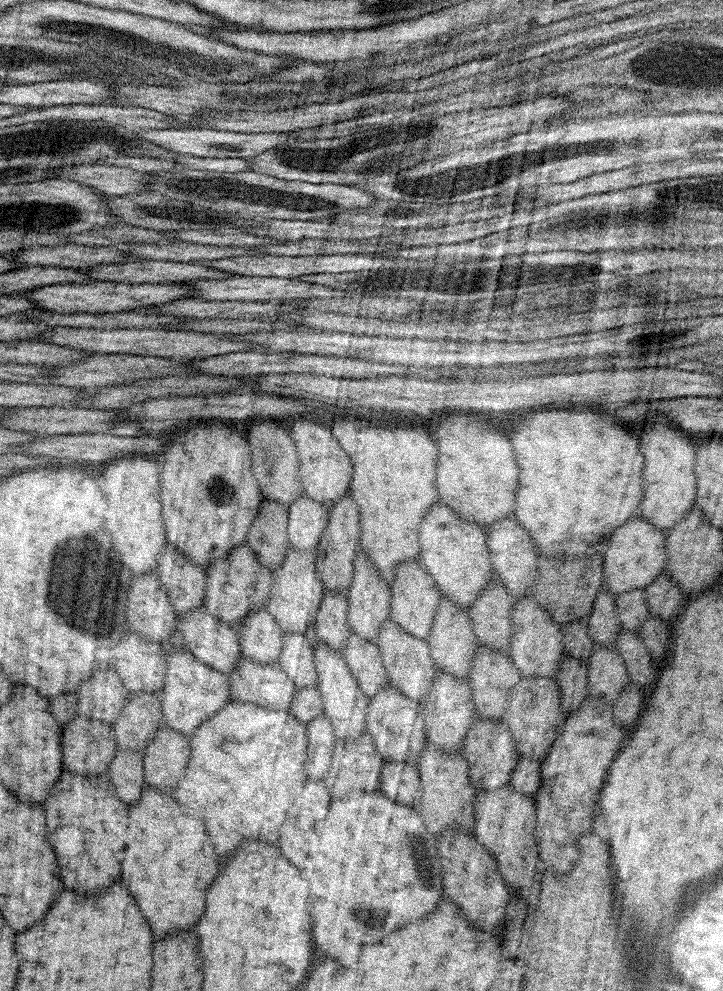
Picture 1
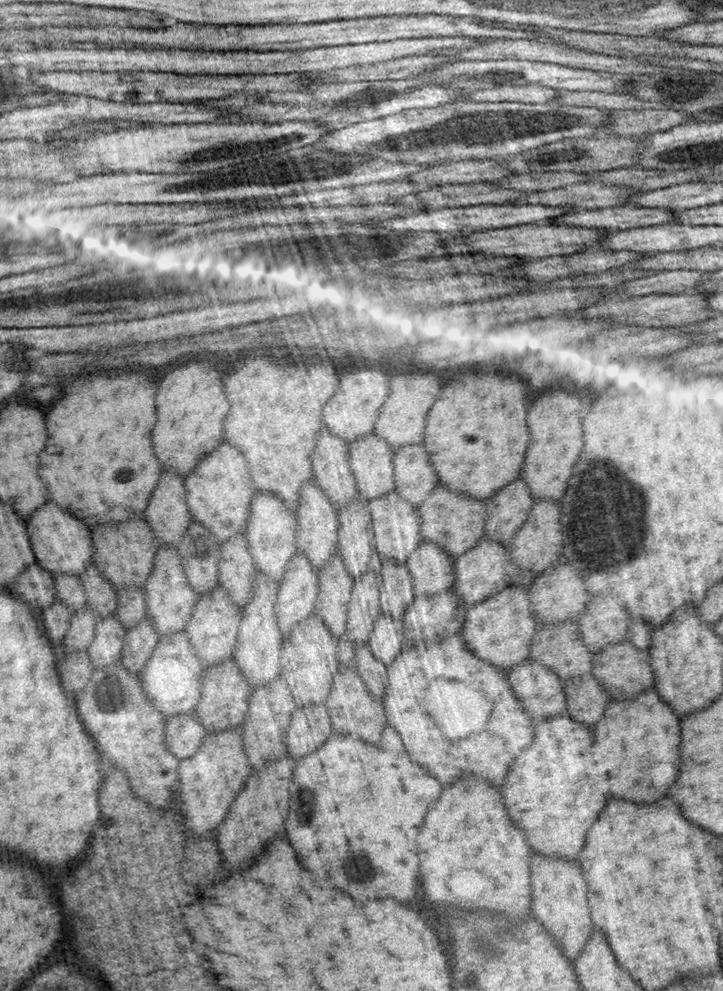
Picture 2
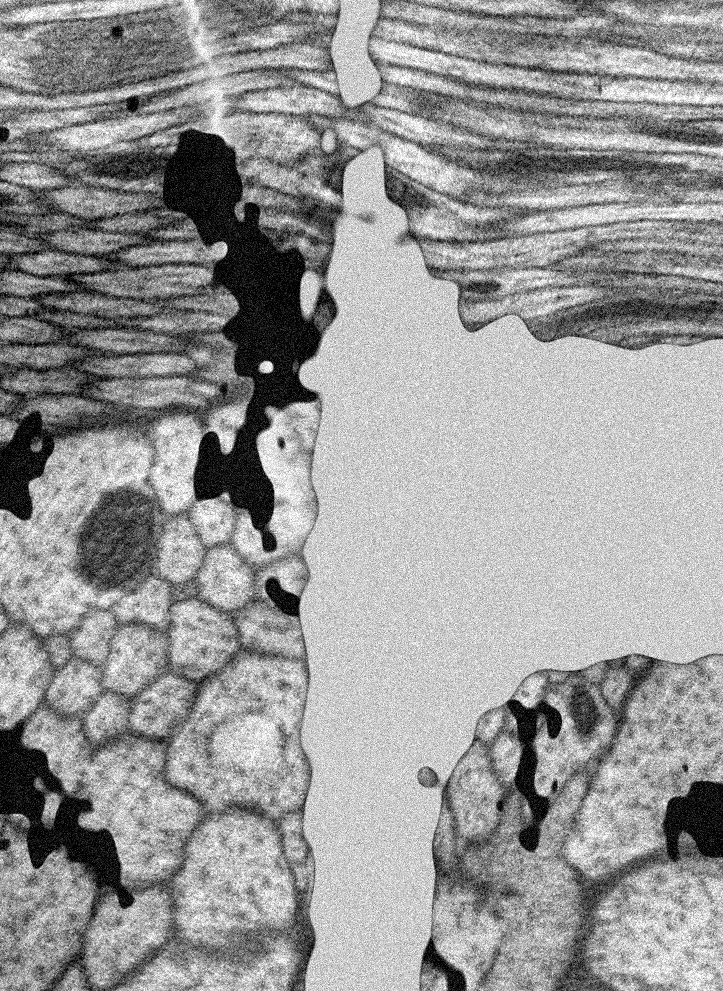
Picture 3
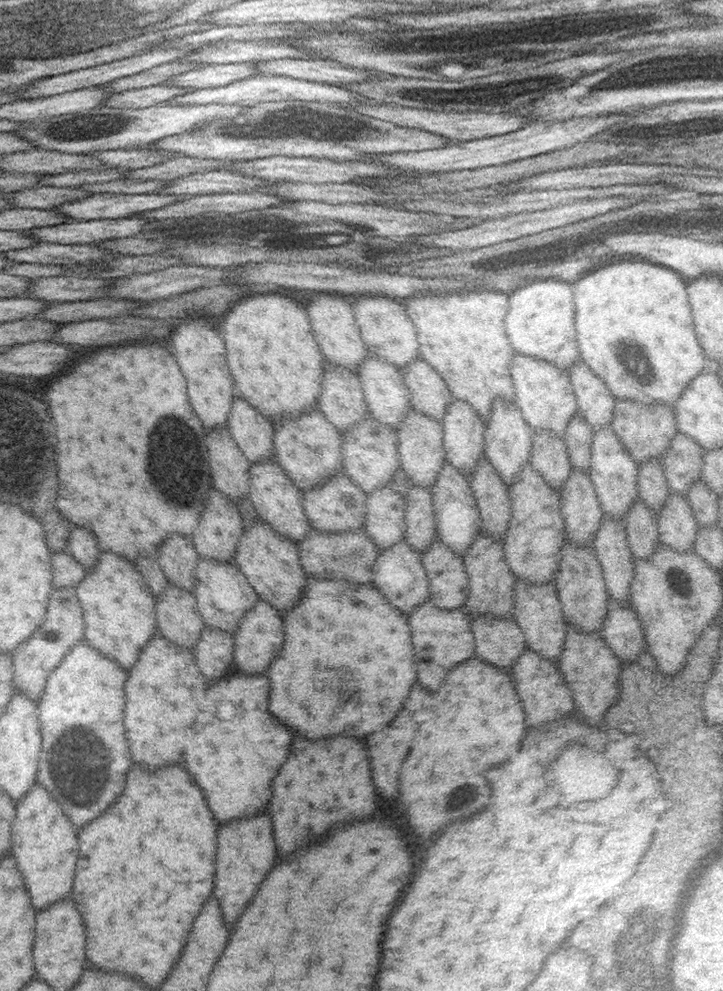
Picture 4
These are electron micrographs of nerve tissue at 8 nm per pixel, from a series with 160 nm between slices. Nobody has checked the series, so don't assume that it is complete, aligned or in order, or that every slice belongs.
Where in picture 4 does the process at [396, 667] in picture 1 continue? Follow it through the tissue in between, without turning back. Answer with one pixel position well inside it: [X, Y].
[494, 500]

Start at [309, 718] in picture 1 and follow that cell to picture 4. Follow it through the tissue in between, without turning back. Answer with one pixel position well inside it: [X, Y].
[399, 571]

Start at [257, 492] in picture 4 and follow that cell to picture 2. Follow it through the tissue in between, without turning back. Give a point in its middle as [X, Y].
[483, 571]

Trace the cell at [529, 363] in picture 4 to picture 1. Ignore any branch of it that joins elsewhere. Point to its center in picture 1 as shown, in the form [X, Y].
[454, 551]

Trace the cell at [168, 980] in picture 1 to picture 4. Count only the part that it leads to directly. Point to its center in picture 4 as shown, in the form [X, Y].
[246, 853]

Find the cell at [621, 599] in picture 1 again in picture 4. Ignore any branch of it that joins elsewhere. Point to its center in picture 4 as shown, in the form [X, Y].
[718, 472]

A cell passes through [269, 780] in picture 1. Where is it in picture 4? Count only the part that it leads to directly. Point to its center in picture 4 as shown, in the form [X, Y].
[346, 671]

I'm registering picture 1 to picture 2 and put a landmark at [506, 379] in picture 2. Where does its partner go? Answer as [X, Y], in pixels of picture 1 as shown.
[179, 415]

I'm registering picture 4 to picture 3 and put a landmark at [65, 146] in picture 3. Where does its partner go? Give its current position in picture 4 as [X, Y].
[79, 107]

